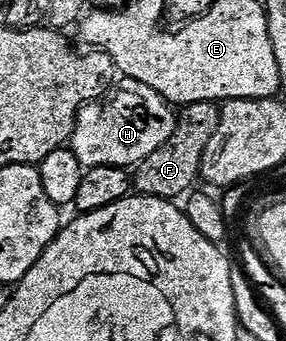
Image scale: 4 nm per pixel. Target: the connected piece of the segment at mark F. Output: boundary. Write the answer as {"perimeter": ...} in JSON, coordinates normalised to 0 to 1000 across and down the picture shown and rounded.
{"perimeter":[[[689,299],[640,314],[626,326],[601,399],[472,490],[462,510],[465,554],[500,578],[584,587],[654,572],[703,513],[713,440],[766,364],[769,334],[766,308],[745,299]]]}

